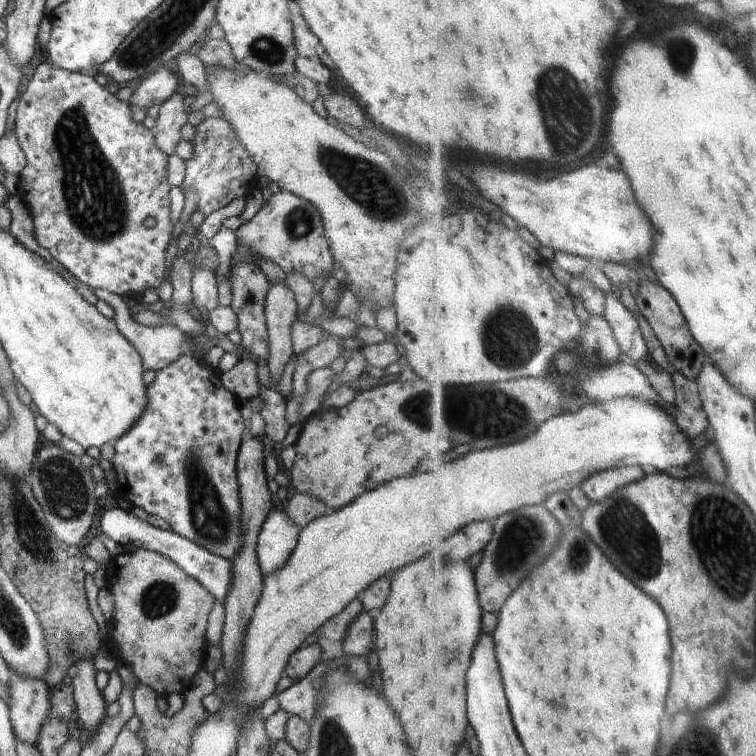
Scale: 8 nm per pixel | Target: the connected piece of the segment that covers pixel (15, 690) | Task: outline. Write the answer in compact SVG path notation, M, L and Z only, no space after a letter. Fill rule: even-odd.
M14 670L10 671L10 702L9 718L16 740L36 746L40 738L42 724L46 724L50 714L50 690L44 680L26 680L26 676L18 676Z

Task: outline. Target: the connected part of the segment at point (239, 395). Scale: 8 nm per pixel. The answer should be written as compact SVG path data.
M243 358L227 372L220 372L220 381L238 402L259 396L260 385L257 378L257 363Z

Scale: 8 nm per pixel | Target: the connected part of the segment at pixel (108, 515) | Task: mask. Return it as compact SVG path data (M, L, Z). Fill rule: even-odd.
M124 504L106 510L100 518L100 525L100 530L118 544L135 544L140 549L158 552L158 554L170 558L188 576L197 580L210 592L215 600L226 600L226 596L230 592L230 584L232 584L232 564L228 559L208 552L205 548L194 544L174 531L165 531L153 526L148 521L139 520Z

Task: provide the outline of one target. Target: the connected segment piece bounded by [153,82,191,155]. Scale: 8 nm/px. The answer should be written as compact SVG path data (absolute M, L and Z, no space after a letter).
M180 82L178 89L159 108L156 126L153 129L154 140L164 154L174 154L176 146L182 141L180 130L188 123L190 97L182 96L180 88L187 85Z

